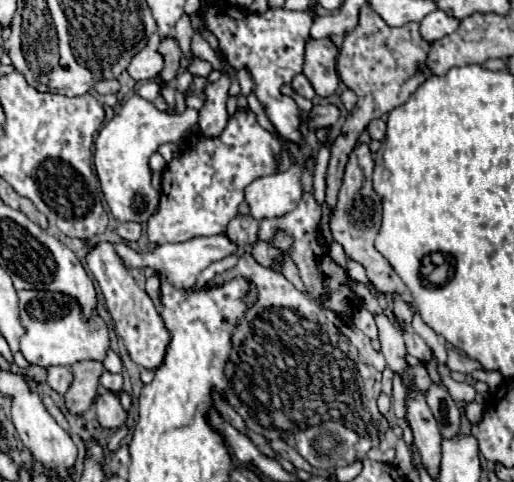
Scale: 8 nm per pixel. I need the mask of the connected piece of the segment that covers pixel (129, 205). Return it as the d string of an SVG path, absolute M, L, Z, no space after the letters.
M131 96L121 104L113 120L109 120L95 140L95 170L101 182L109 210L119 222L147 222L157 212L159 192L151 186L149 156L167 142L177 142L191 126L197 124L197 110L187 108L183 114L167 114L157 110L149 100Z

